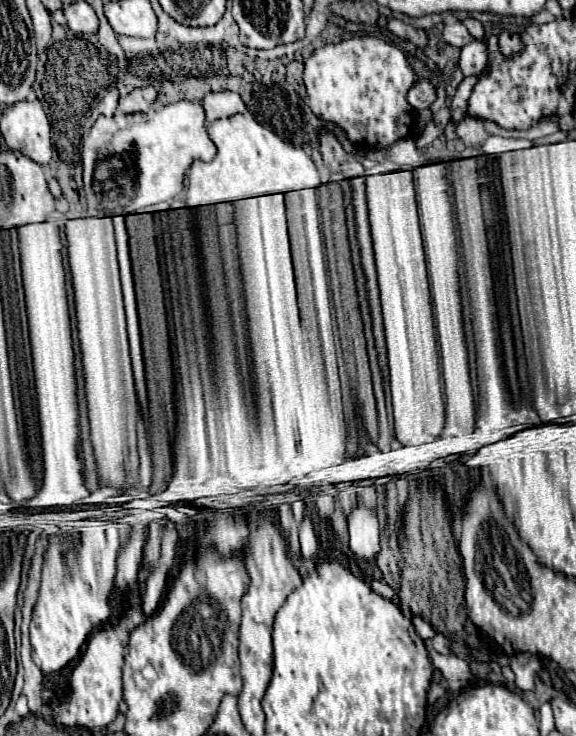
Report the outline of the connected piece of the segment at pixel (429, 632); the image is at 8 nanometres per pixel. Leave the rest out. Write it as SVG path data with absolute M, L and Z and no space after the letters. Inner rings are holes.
M414 617L414 627L422 639L432 639L436 634L432 626L424 621L422 617Z

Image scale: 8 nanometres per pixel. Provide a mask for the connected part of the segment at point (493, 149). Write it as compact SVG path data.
M490 135L486 139L484 145L480 145L480 151L486 155L500 155L506 151L516 151L516 149L528 149L534 143L530 139L514 139L514 137L498 137L498 135Z

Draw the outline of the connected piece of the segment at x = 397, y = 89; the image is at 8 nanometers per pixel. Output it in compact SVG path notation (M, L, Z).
M352 37L352 39L344 39L344 41L340 41L340 43L330 43L330 45L324 45L324 47L316 49L316 51L304 61L304 85L306 85L306 99L304 99L304 101L306 101L306 105L308 105L308 107L312 109L312 113L314 113L318 119L322 119L324 123L328 123L328 125L338 125L338 127L346 133L346 137L348 137L354 145L360 145L360 147L362 147L362 145L374 147L374 145L380 145L380 143L384 143L384 147L388 147L388 145L396 143L400 137L404 137L404 135L410 131L410 125L412 125L414 117L412 117L412 107L410 107L406 95L408 95L408 89L410 89L414 83L416 83L416 73L414 73L414 69L412 69L412 65L410 65L408 57L406 57L398 47L386 43L386 41L378 39L378 37Z

